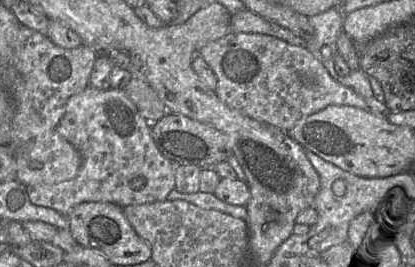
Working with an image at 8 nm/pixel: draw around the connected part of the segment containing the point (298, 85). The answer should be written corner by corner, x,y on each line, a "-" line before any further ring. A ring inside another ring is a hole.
230,32
203,46
197,55
201,56
215,73
217,85
214,91
223,103
250,118
273,125
284,132
291,130
299,120
330,105
352,106
383,118
387,118
391,112
384,103
374,97
363,98
332,78
324,65
306,47
291,45
270,35

